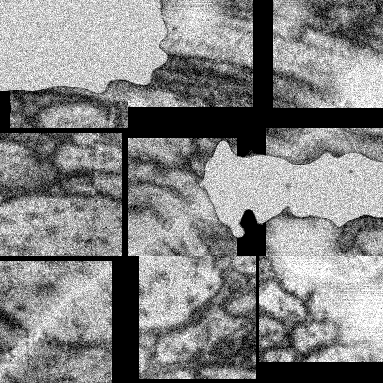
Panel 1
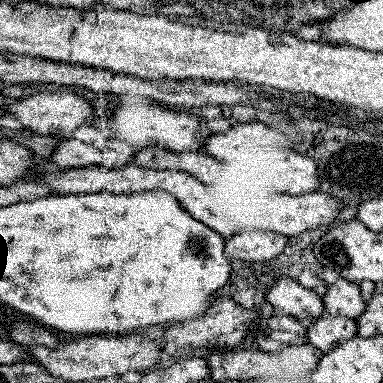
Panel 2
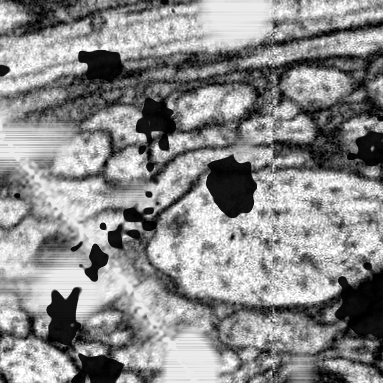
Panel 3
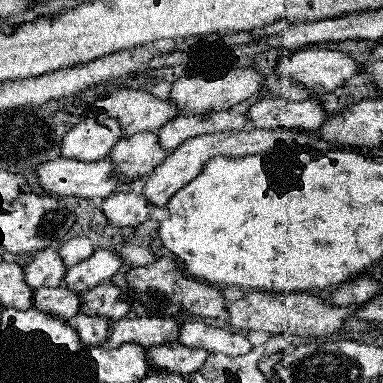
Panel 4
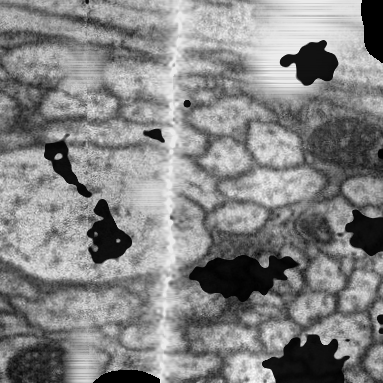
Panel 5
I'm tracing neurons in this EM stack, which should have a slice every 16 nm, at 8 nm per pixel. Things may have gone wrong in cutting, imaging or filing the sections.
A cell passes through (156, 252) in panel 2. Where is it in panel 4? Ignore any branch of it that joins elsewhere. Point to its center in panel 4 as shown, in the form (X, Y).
(283, 220)

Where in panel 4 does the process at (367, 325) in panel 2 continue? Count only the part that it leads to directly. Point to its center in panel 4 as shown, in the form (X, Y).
(8, 280)

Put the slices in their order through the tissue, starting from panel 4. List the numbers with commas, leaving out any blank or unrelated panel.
4, 1, 3, 5, 2

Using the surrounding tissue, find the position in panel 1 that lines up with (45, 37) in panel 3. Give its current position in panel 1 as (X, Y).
(350, 48)

